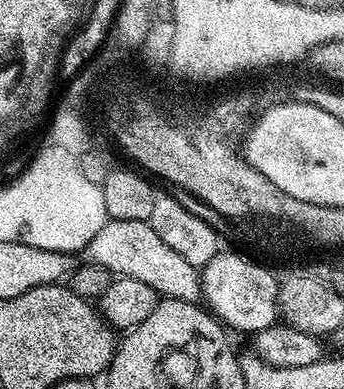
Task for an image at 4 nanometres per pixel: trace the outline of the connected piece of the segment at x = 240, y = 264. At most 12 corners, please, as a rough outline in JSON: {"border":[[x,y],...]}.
{"border":[[242,253],[201,267],[202,301],[254,336],[280,317],[280,279]]}

